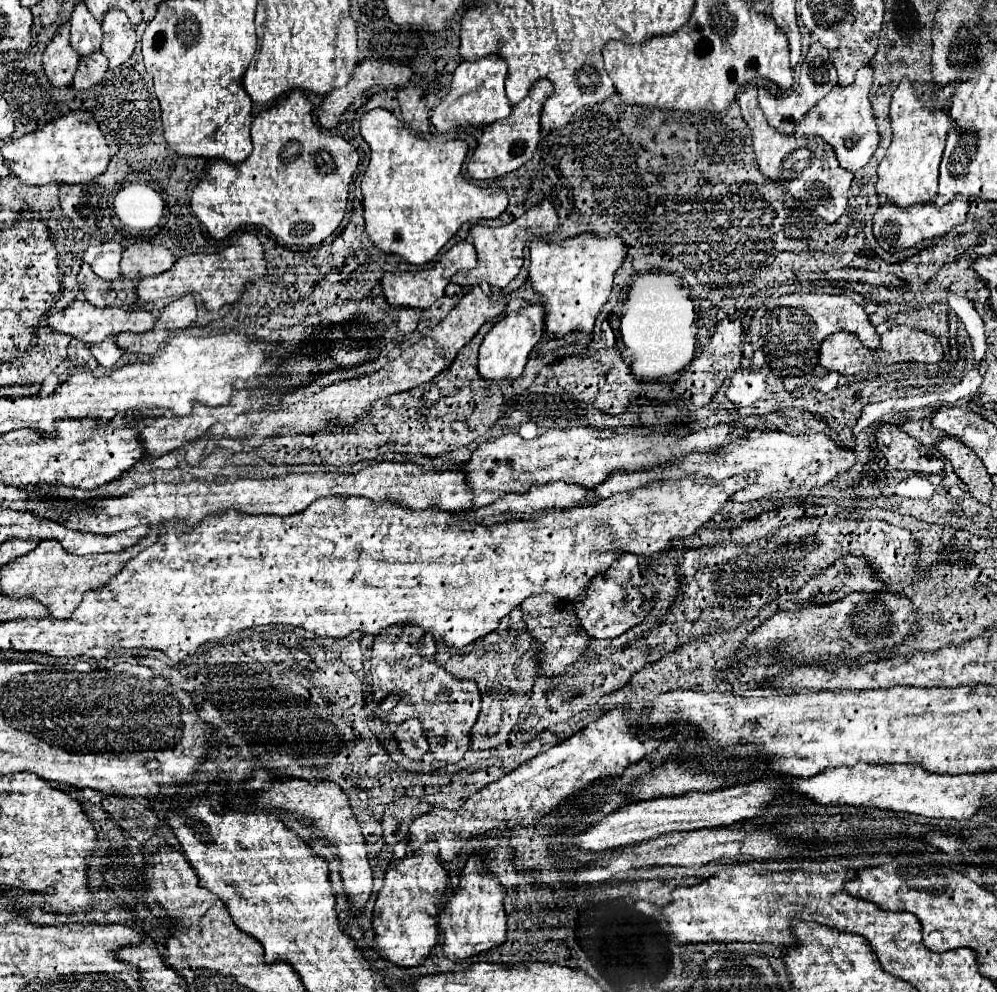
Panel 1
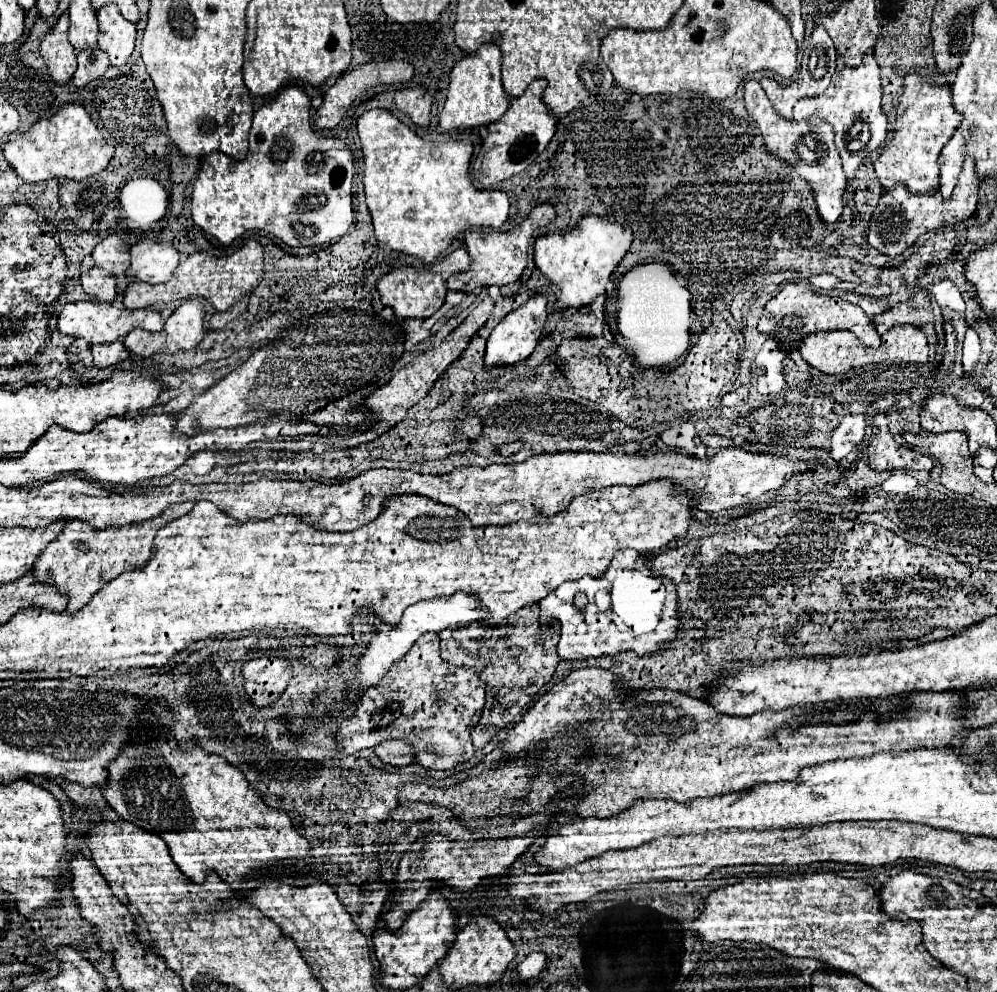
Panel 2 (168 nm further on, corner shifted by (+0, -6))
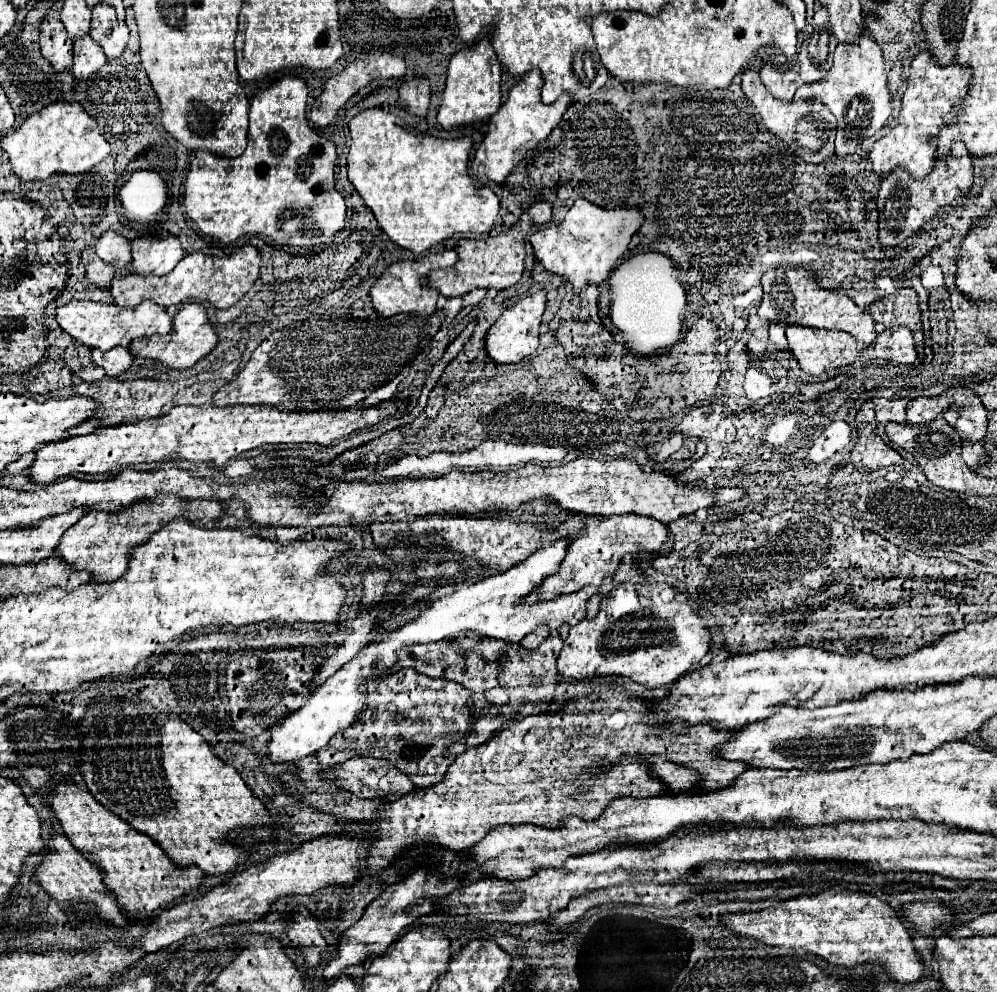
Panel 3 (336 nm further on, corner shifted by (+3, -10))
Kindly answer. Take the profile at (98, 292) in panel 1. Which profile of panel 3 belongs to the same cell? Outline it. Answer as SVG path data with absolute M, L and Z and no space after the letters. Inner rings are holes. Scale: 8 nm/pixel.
M86 247L82 251L82 263L86 267L86 279L92 285L100 289L110 289L110 283L114 279L114 267L108 267L108 263L100 261L94 247Z

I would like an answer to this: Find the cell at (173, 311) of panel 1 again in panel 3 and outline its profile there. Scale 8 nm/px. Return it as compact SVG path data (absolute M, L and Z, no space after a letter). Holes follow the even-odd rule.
M188 303L176 313L174 323L172 323L172 339L168 343L155 335L150 341L146 341L146 339L132 341L130 351L134 357L154 359L154 361L160 361L174 369L188 369L196 361L206 357L216 347L216 343L218 343L218 335L214 333L214 329L206 317L206 309L200 303Z

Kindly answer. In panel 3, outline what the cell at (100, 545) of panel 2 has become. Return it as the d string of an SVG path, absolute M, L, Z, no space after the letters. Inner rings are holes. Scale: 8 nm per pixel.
M156 495L152 499L144 499L136 507L122 511L120 515L84 515L76 525L72 525L60 539L54 549L72 571L90 571L90 583L114 583L128 571L130 555L136 547L150 539L152 533L160 531L166 523L176 517L192 519L192 523L204 527L210 519L218 517L224 511L224 505L218 501L202 501L202 499L182 499L178 495Z

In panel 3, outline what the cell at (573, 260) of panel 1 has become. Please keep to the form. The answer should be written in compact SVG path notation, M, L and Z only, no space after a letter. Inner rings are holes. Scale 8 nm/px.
M576 199L564 221L556 227L540 229L530 237L536 259L546 271L560 275L572 283L574 293L580 293L586 285L604 283L612 269L618 267L622 255L628 249L630 239L642 227L644 217L632 209L612 209L606 211L592 205L586 199Z

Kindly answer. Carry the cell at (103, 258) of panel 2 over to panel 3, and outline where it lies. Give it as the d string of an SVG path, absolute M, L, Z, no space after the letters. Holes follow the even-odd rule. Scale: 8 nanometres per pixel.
M106 231L94 249L104 263L116 269L124 269L130 263L130 241L116 231Z

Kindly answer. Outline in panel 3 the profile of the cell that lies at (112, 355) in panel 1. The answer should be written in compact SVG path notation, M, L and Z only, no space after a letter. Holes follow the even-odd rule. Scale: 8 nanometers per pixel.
M114 347L108 353L104 353L100 349L92 349L92 361L94 361L94 365L102 367L106 371L106 375L114 377L132 365L132 355L126 347Z

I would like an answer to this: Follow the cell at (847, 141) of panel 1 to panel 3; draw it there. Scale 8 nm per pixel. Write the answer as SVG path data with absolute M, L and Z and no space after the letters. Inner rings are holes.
M864 33L856 45L842 45L838 43L834 53L834 65L828 71L828 77L804 85L794 95L794 101L820 101L824 103L838 121L836 131L836 155L846 157L856 151L856 147L866 139L876 135L888 121L892 107L890 107L890 91L886 87L886 73L884 73L884 59L878 43Z

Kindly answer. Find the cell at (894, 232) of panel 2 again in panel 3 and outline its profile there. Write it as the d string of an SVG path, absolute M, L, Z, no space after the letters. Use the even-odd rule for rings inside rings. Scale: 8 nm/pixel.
M964 143L952 145L952 159L950 163L936 161L934 171L924 179L912 179L904 167L896 167L896 171L888 177L884 177L878 193L878 213L880 213L880 229L878 229L878 241L884 247L896 247L916 231L924 227L932 217L942 213L944 205L956 205L960 199L964 199L974 185L974 171L972 171L972 157L968 155Z

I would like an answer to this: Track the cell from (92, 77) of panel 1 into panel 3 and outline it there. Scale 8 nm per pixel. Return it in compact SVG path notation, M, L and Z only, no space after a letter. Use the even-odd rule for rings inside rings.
M86 35L84 39L76 39L74 41L74 67L72 67L72 75L76 79L90 77L104 63L106 63L104 51L90 35Z

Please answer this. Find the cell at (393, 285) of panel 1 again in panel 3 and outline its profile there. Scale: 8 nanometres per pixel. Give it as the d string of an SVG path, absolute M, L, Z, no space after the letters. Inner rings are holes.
M442 251L442 253L436 253L436 255L426 255L426 257L416 259L416 261L392 263L370 289L370 297L372 297L374 309L382 317L392 317L392 315L398 315L398 313L432 315L436 311L436 299L438 299L440 293L436 289L428 287L428 279L426 277L428 277L430 271L452 267L456 261L458 261L458 253L456 251Z

